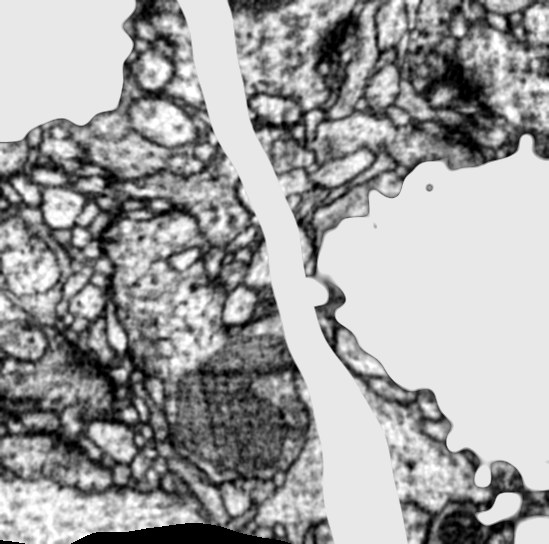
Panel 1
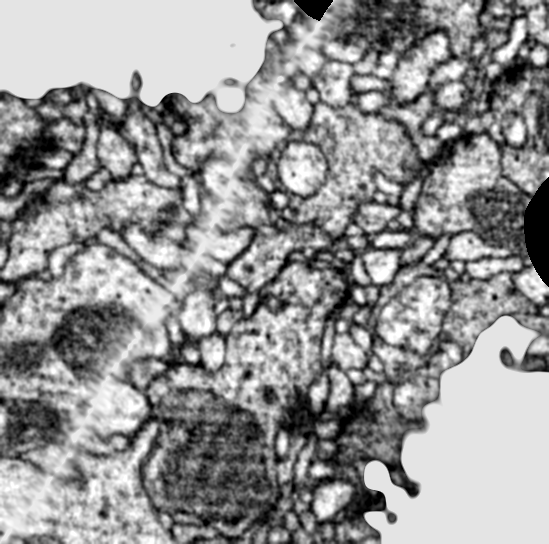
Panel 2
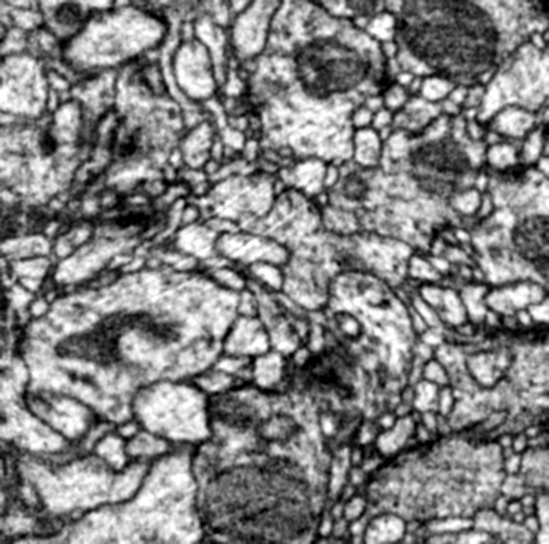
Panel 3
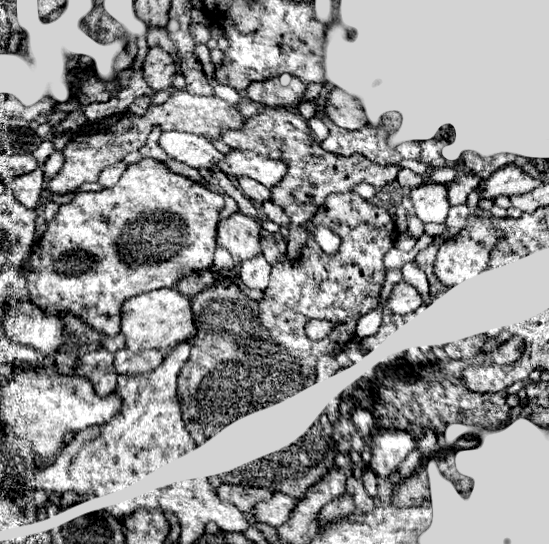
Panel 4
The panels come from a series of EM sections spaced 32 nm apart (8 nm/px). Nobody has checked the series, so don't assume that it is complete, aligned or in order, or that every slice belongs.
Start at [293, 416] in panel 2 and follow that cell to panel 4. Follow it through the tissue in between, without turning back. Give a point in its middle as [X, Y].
[251, 385]

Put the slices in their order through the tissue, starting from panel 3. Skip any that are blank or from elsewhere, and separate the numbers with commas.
3, 4, 1, 2

